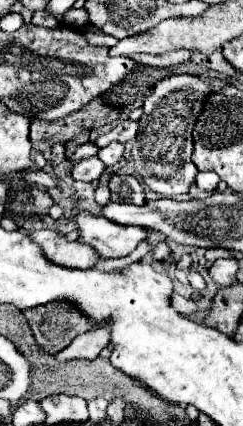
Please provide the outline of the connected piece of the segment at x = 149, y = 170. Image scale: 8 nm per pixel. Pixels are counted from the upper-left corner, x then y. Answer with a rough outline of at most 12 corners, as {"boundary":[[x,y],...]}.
{"boundary":[[172,74],[146,96],[132,162],[166,198],[198,174],[192,130],[214,88]]}

